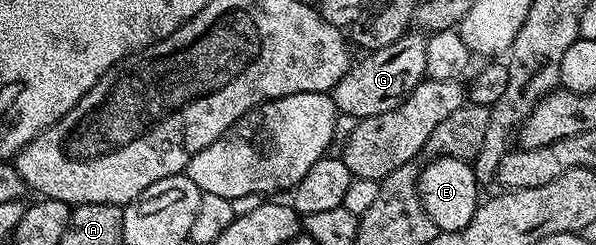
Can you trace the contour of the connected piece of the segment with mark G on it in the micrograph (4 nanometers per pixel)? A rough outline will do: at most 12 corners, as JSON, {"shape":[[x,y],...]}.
{"shape":[[427,40],[374,49],[331,90],[338,114],[383,115],[426,80]]}

